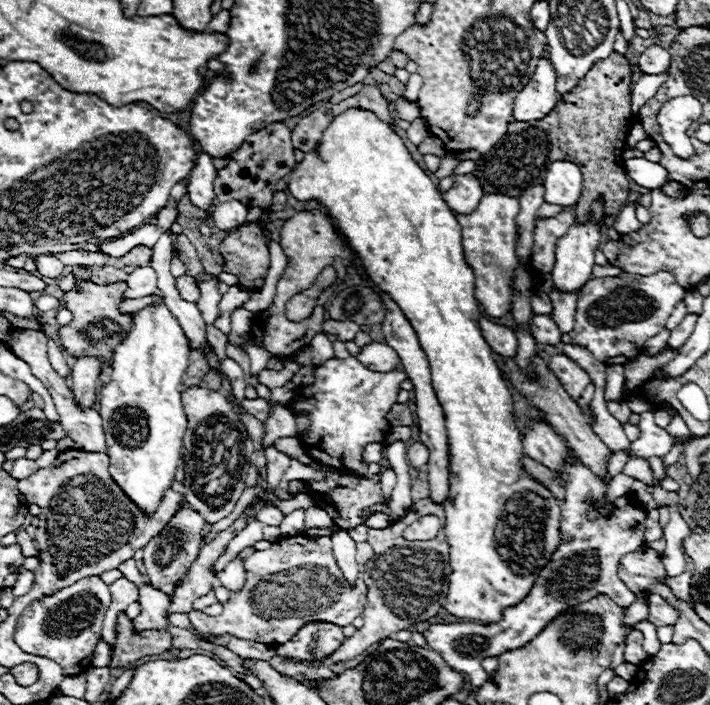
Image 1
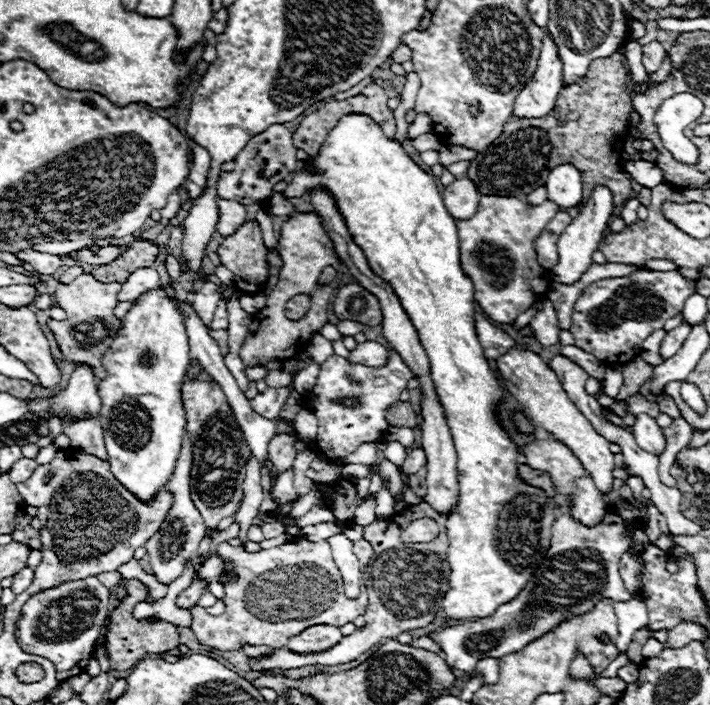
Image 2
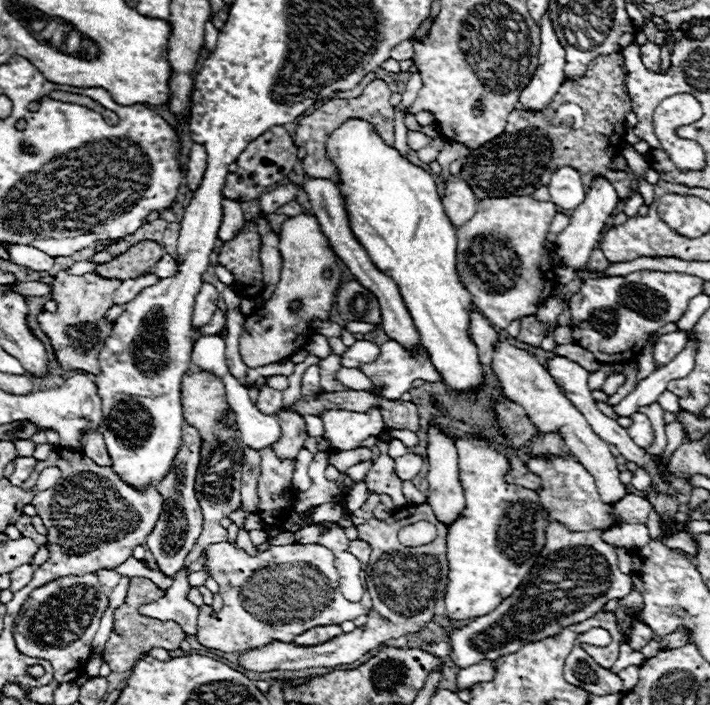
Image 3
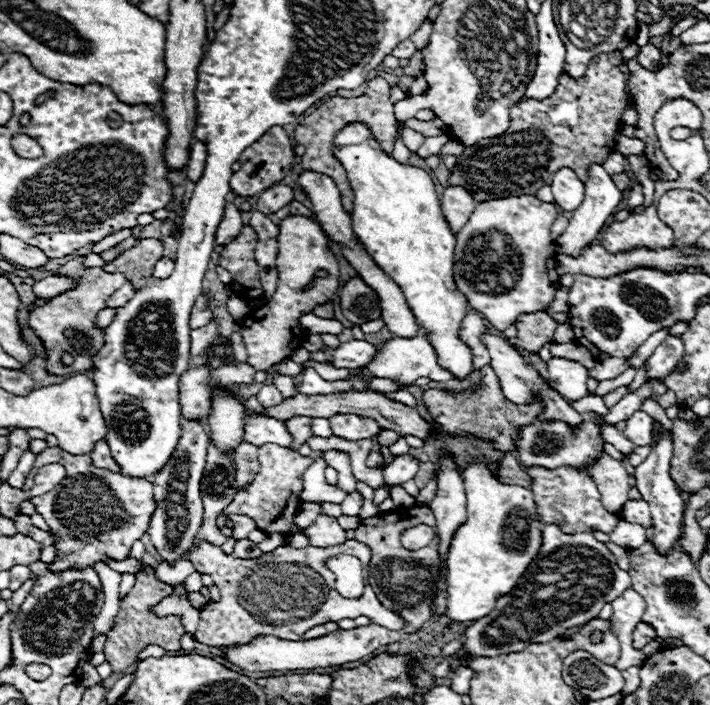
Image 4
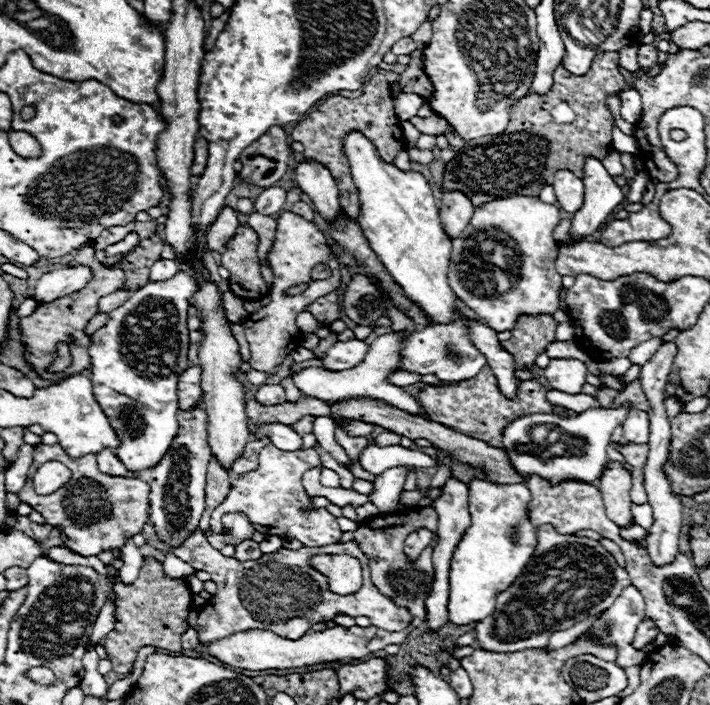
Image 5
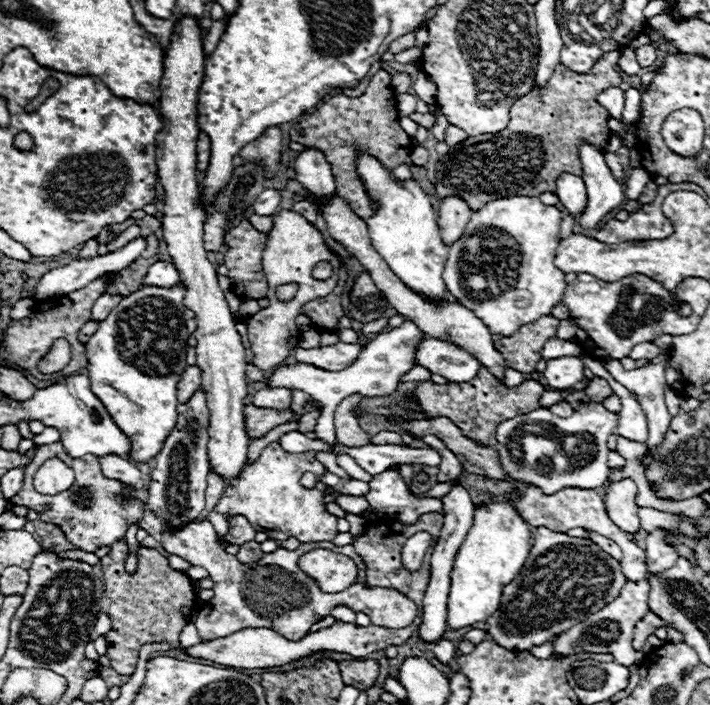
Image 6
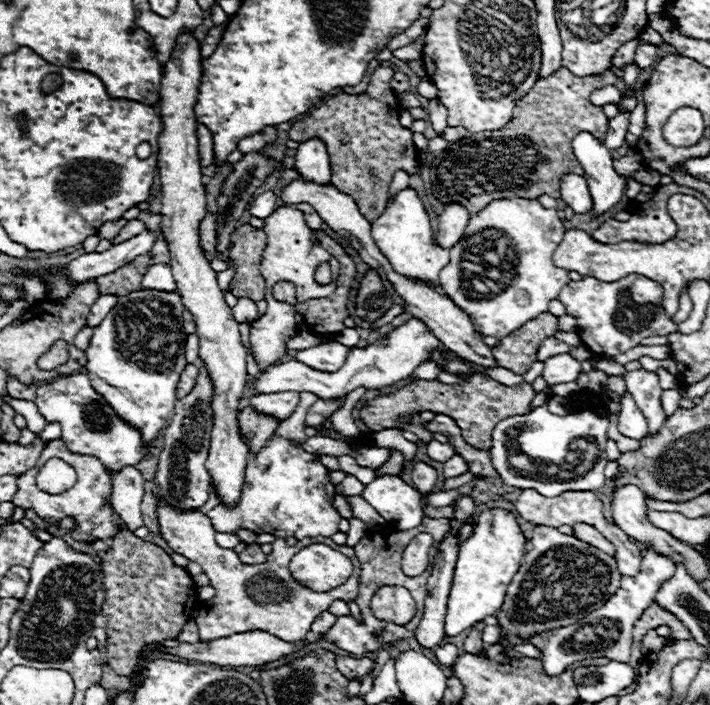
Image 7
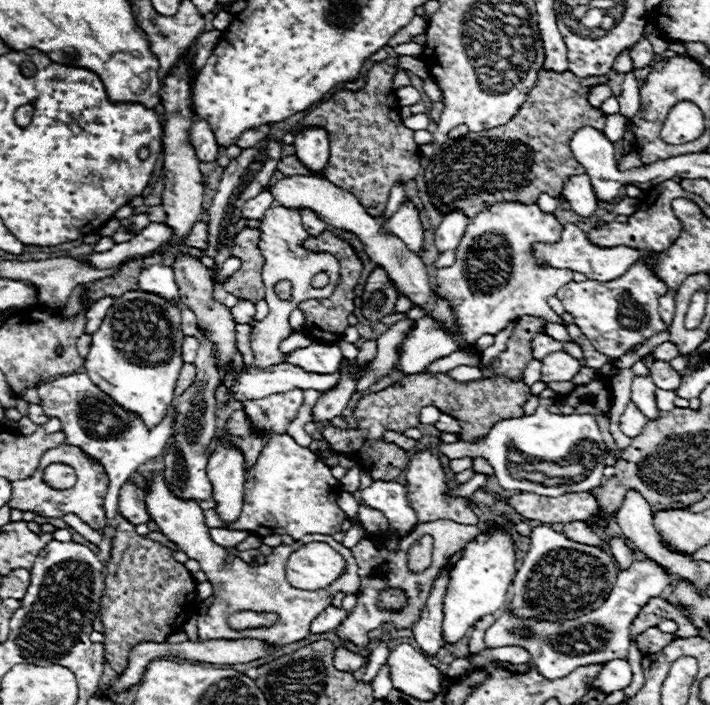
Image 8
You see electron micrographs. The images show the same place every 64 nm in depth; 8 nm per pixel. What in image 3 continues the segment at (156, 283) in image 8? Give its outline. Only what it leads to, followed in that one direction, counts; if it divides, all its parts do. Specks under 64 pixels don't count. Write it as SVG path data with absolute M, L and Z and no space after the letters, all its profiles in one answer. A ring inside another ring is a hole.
M164 254L164 256L160 258L160 262L156 264L156 274L158 274L160 278L168 278L168 276L174 276L176 272L178 272L178 264L176 264L176 260L174 260L172 256Z

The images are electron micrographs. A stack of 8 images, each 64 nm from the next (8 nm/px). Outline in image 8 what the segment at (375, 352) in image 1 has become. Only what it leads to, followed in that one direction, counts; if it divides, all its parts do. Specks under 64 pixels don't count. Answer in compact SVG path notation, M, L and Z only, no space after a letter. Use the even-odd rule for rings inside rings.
M338 342L312 344L308 348L294 350L286 358L286 362L302 366L304 370L314 372L314 374L334 374L340 368L342 360L344 360L344 354L342 354Z

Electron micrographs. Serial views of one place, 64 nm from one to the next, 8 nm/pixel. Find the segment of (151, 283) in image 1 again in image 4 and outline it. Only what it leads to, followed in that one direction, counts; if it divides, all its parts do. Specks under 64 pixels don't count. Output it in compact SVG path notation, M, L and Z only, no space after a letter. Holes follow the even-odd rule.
M124 282L114 294L112 294L112 298L108 298L108 308L118 308L118 306L124 306L132 296L136 294L136 288L134 288L134 284L132 282Z

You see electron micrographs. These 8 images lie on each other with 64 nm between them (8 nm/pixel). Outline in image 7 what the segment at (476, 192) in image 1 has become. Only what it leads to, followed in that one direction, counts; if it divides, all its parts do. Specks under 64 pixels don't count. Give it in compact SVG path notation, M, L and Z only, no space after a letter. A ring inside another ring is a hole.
M458 202L446 204L442 214L438 216L438 232L436 232L438 244L444 248L452 248L456 242L460 242L468 220L470 212L462 204Z

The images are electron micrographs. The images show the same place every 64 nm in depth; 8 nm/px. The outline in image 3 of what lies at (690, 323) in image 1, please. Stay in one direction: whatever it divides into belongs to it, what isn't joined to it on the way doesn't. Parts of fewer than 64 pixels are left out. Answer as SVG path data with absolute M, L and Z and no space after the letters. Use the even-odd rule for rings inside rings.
M682 330L664 334L664 336L658 340L656 350L654 350L654 360L658 362L658 366L670 362L680 350L684 350L686 340L688 340L688 332L682 332Z

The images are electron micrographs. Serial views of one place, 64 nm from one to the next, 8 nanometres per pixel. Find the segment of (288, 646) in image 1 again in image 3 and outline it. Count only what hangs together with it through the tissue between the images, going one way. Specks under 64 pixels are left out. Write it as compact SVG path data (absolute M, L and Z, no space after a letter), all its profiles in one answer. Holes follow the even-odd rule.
M332 624L332 626L316 626L316 628L310 628L304 634L296 636L294 644L296 646L318 646L318 644L324 644L324 642L340 636L340 634L342 634L342 630L336 624Z

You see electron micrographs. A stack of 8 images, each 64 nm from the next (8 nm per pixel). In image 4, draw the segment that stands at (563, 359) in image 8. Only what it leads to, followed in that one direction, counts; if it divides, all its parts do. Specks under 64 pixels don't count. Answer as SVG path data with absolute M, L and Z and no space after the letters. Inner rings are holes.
M566 358L548 360L548 380L550 384L568 400L580 400L588 396L588 370L578 362L568 362Z

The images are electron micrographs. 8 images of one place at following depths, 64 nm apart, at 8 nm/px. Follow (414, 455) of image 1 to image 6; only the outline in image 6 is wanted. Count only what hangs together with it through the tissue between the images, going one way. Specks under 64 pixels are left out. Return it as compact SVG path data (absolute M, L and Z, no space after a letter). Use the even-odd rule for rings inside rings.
M398 468L372 478L366 500L382 518L398 518L406 524L416 522L424 512L440 512L442 504L440 498L414 498Z

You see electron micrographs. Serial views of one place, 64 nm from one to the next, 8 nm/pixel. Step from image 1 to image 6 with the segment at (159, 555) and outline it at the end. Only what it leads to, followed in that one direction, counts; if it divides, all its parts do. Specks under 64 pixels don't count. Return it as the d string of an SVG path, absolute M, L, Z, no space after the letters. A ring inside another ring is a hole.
M198 390L190 402L178 404L176 430L166 438L162 452L156 456L156 464L148 482L148 508L164 520L166 526L180 528L196 522L204 510L204 492L208 478L208 420L204 390Z

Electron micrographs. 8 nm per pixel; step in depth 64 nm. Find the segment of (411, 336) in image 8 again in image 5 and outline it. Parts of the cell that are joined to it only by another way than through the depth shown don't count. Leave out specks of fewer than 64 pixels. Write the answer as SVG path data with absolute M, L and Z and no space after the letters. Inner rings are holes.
M390 332L390 334L384 334L378 340L374 340L370 344L370 350L368 350L364 362L360 362L360 366L356 366L356 368L342 370L342 372L324 372L320 368L306 368L300 374L294 374L292 378L294 378L294 382L296 382L296 386L300 388L302 394L314 396L314 398L320 398L320 400L340 400L340 398L352 398L352 396L370 396L370 398L384 400L384 402L388 402L392 406L398 406L402 410L408 410L410 414L420 414L420 404L416 402L414 396L410 396L408 392L384 382L386 376L392 374L392 368L398 366L398 362L400 362L398 350L400 350L400 338L402 336L404 334Z

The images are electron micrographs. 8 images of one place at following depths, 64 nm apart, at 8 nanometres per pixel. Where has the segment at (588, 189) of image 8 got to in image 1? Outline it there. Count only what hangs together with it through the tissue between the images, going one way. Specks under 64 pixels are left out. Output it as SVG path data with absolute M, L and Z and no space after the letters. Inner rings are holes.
M552 162L544 178L544 202L574 206L582 192L582 172L574 162Z

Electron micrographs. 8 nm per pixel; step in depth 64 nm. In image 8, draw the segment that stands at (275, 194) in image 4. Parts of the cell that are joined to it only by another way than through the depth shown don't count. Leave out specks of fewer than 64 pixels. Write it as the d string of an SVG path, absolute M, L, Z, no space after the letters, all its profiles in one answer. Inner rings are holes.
M260 192L256 198L252 198L244 204L242 216L248 220L254 220L254 218L260 220L270 206L274 206L274 196L270 192Z

